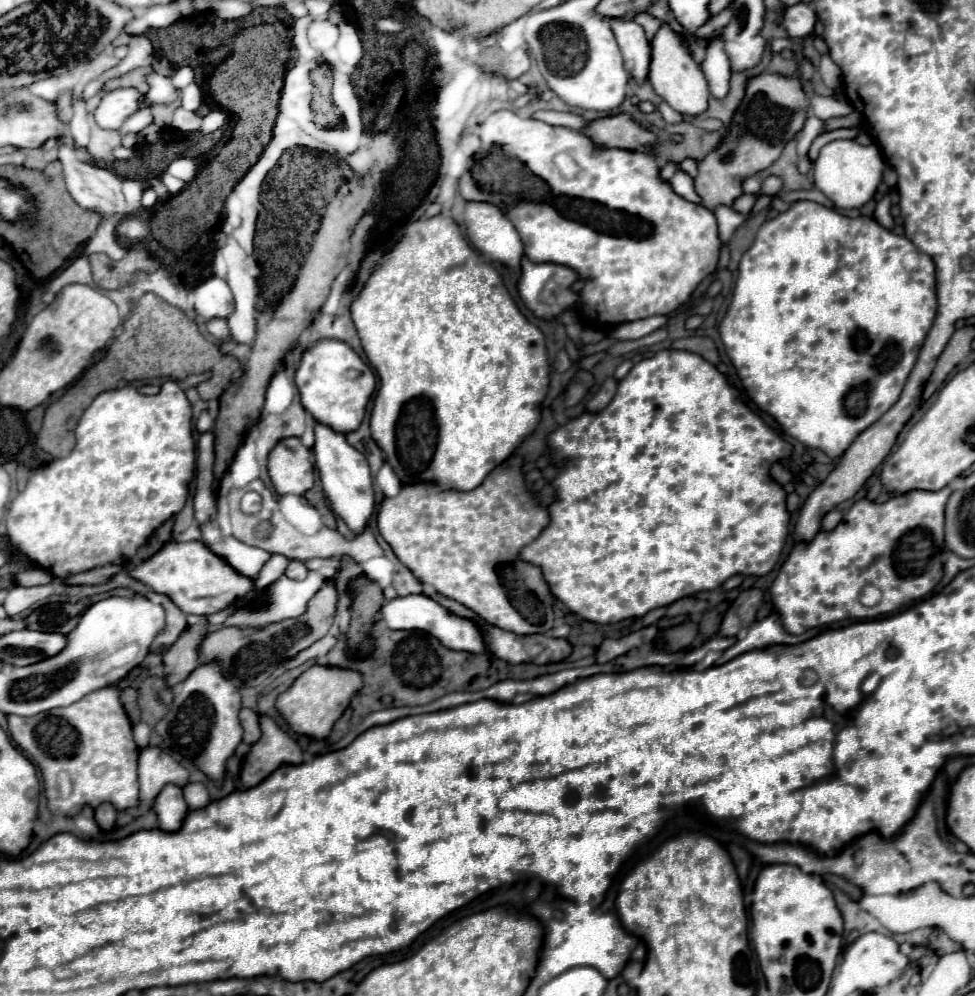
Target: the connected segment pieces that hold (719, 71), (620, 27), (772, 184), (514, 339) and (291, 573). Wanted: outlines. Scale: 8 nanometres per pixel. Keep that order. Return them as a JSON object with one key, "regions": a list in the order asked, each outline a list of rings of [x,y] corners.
{"regions":[[[[717,35],[715,39],[711,39],[711,43],[707,47],[707,57],[701,63],[701,71],[707,77],[711,95],[725,97],[729,91],[731,65],[729,65],[729,57],[723,49],[723,35]]],[[[611,19],[611,31],[621,47],[627,71],[637,79],[647,77],[647,65],[651,59],[651,47],[643,27],[635,19]]],[[[767,177],[765,181],[763,181],[763,195],[775,195],[775,193],[779,193],[781,191],[781,187],[783,187],[783,179],[781,177]]],[[[443,213],[435,217],[421,217],[415,223],[405,225],[397,239],[391,245],[391,251],[385,253],[375,267],[371,269],[369,279],[365,281],[361,293],[351,301],[351,319],[355,323],[355,329],[359,333],[361,345],[367,353],[369,363],[377,369],[379,375],[379,389],[373,401],[371,411],[371,437],[377,441],[377,445],[383,449],[385,461],[395,469],[399,481],[403,485],[407,483],[419,483],[419,481],[435,481],[443,489],[457,489],[457,491],[471,491],[487,477],[489,471],[493,471],[497,465],[501,465],[517,445],[537,427],[539,415],[541,415],[541,401],[547,393],[547,373],[549,373],[549,361],[547,361],[547,347],[543,333],[525,321],[525,317],[519,313],[517,305],[509,297],[507,289],[503,287],[503,281],[499,273],[483,261],[483,257],[469,245],[469,241],[461,235],[461,227],[453,217],[447,217]]],[[[291,561],[289,563],[289,567],[287,567],[287,571],[285,571],[285,575],[287,577],[291,577],[291,579],[297,579],[297,581],[301,581],[301,579],[305,579],[307,577],[307,567],[301,563],[301,561]]]]}

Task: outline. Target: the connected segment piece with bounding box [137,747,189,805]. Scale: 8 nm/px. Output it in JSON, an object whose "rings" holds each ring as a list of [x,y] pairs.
{"rings":[[[159,747],[141,749],[137,773],[141,785],[141,801],[145,805],[153,803],[155,793],[159,793],[167,781],[175,781],[175,785],[185,785],[189,781],[187,769]]]}

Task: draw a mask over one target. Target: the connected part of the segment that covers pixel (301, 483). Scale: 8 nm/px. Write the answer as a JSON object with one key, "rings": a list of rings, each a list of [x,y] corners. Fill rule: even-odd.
{"rings":[[[297,437],[281,441],[269,455],[269,477],[279,495],[303,495],[313,487],[313,453]]]}

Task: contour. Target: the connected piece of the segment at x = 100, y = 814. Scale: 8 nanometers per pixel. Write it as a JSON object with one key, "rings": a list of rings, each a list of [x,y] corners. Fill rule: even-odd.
{"rings":[[[101,803],[97,809],[95,809],[95,821],[99,823],[101,829],[109,831],[115,823],[115,807],[111,803]]]}

